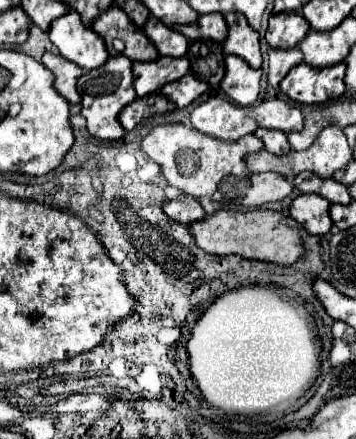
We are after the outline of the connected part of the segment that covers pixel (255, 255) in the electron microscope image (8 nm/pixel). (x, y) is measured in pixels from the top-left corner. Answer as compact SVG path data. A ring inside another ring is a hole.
M261 208L247 210L247 212L219 210L207 216L203 222L191 224L191 232L193 232L195 242L201 246L201 250L209 254L219 254L219 256L239 254L243 258L291 266L305 254L301 226L293 218L277 210L261 210Z

